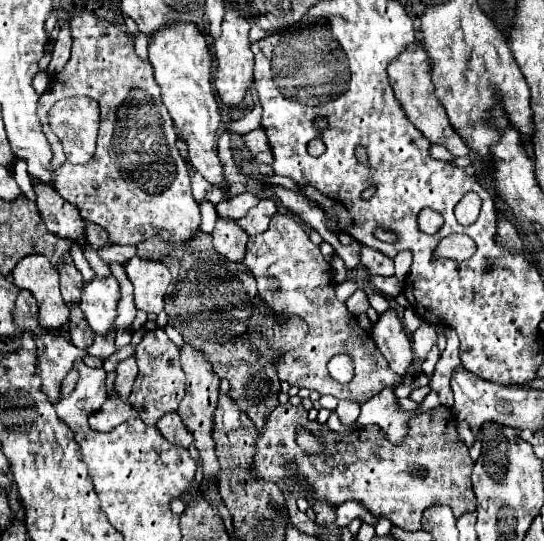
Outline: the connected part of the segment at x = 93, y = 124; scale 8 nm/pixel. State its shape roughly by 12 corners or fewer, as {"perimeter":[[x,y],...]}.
{"perimeter":[[69,97],[49,125],[71,163],[95,153],[99,105]]}

